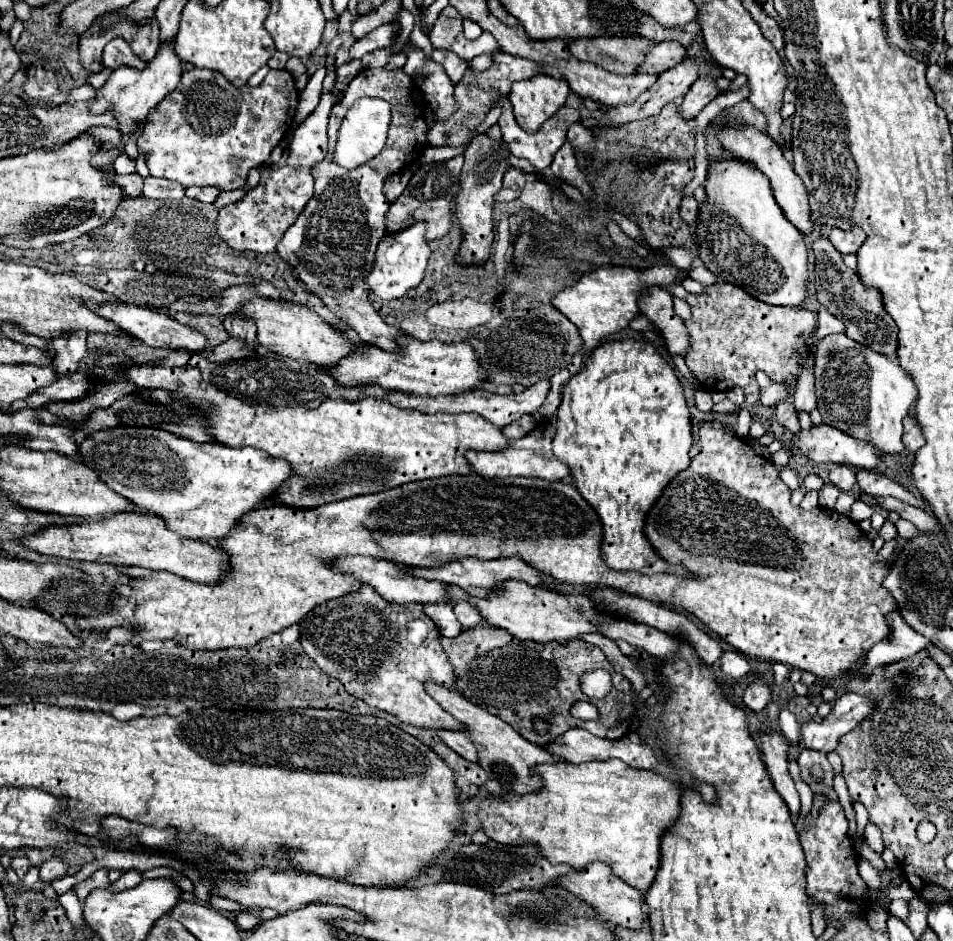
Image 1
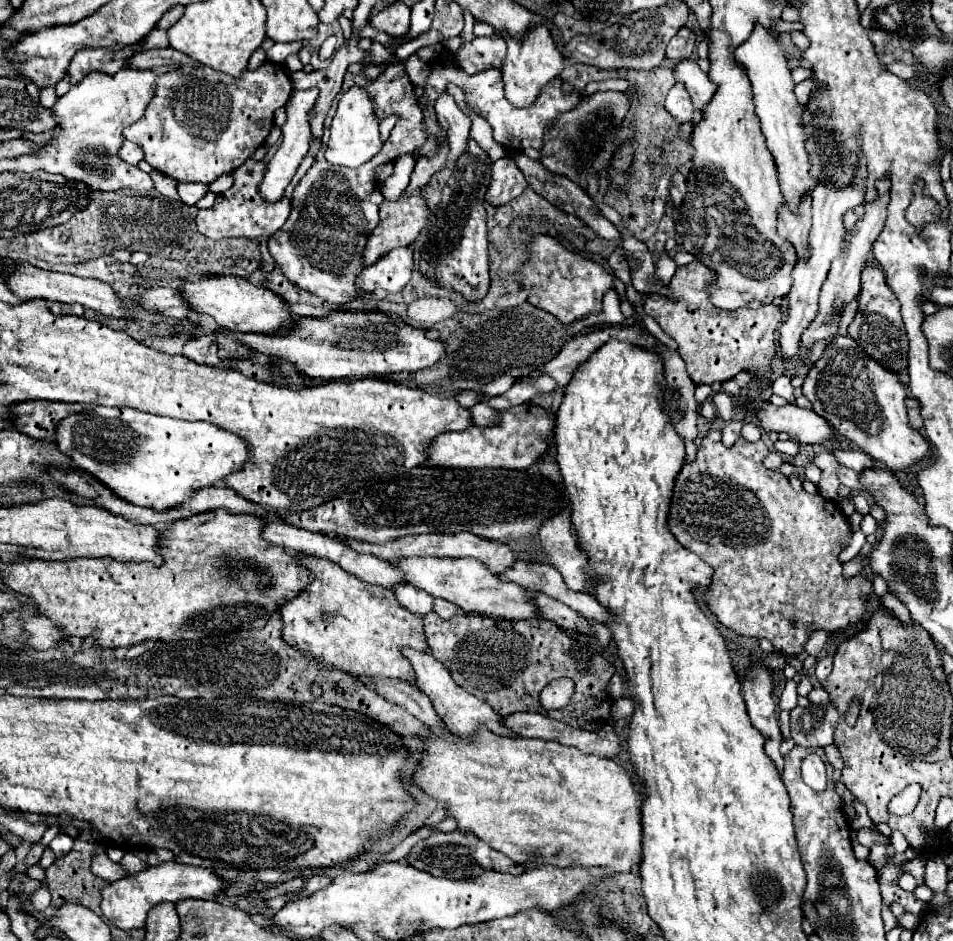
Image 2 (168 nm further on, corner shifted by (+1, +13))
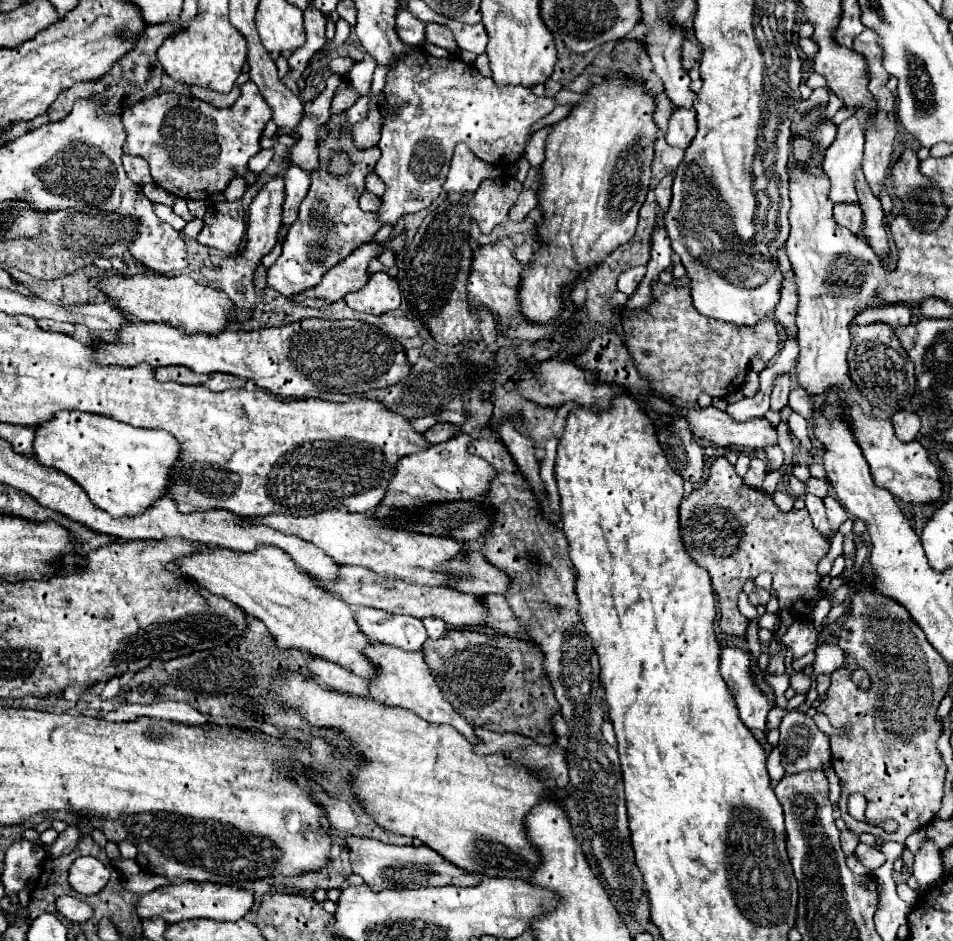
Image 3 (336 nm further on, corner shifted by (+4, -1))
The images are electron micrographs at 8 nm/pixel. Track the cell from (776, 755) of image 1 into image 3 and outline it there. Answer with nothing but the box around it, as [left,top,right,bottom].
[720,646,770,730]

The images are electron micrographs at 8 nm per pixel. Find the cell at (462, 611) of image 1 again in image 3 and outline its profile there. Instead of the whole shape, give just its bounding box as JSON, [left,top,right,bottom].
[422,618,446,638]

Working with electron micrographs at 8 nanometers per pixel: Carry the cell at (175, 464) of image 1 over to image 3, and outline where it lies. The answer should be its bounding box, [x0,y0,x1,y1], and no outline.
[34,412,180,518]

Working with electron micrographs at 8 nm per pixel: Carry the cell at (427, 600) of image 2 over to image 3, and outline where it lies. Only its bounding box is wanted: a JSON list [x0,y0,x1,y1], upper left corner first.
[352,606,426,650]

